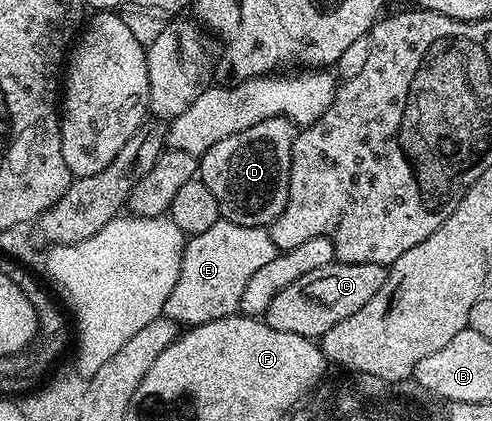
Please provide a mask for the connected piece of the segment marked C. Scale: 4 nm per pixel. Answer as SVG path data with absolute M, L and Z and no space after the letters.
M334 260L287 284L287 288L283 288L283 292L267 304L263 321L279 332L295 332L295 336L320 339L322 334L339 324L339 320L347 320L347 316L359 312L359 308L363 308L363 304L367 304L379 288L383 288L386 273L386 267L379 264L351 264Z

